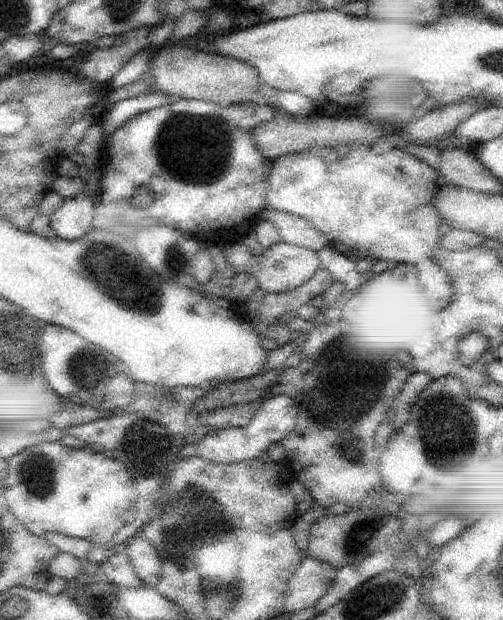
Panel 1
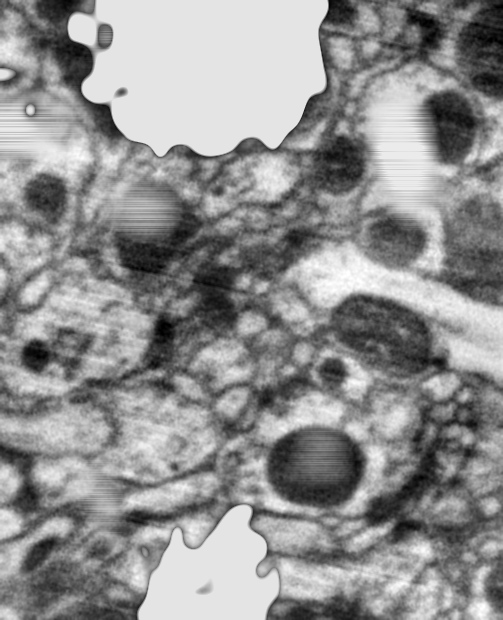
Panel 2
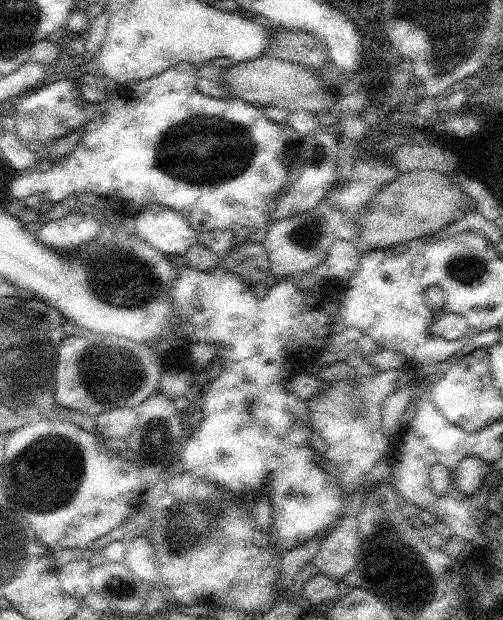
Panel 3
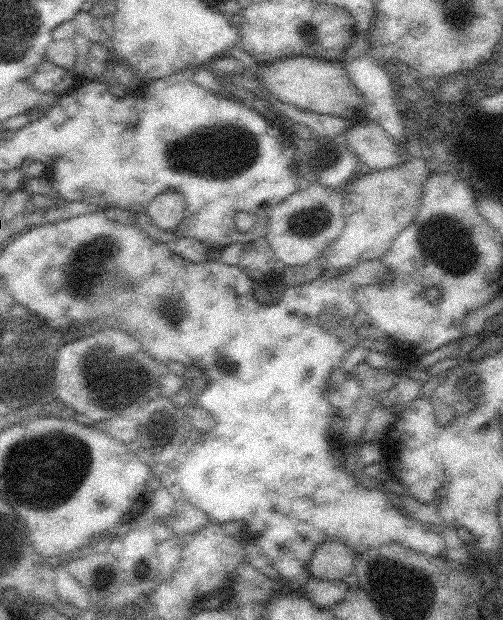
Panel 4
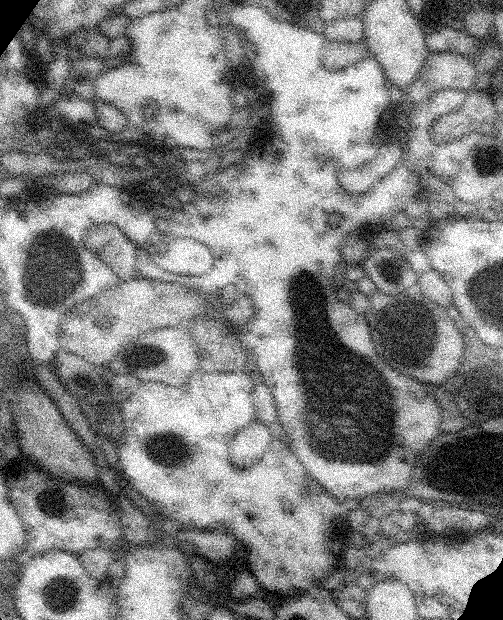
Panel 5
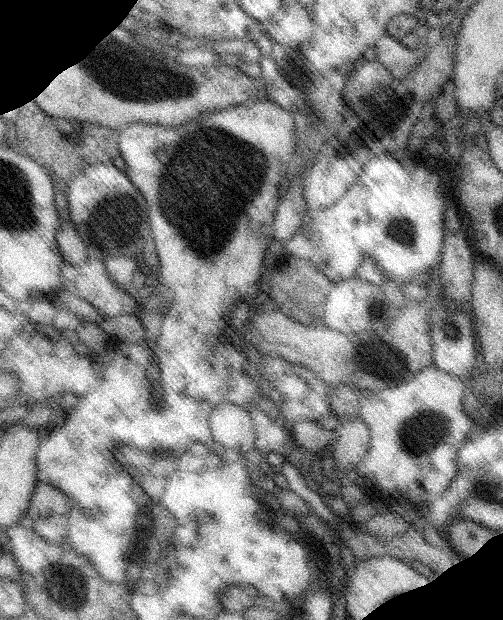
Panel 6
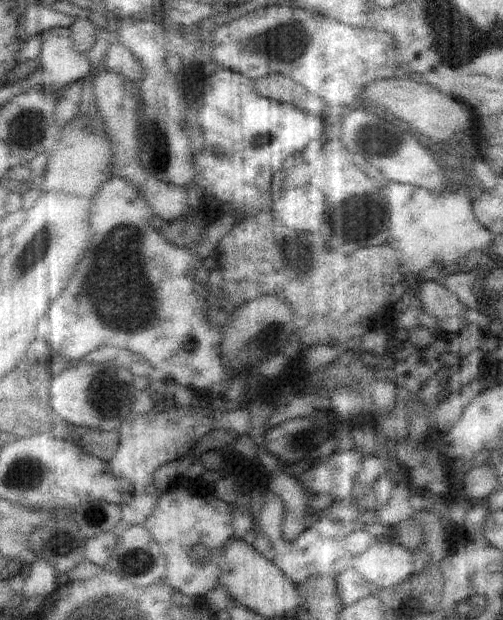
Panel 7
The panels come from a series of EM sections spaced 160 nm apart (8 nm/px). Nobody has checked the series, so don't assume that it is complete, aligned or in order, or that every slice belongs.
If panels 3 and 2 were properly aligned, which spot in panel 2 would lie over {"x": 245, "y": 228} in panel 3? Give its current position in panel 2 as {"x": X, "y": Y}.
{"x": 265, "y": 391}

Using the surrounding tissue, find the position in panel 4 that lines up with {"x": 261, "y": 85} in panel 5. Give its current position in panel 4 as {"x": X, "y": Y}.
{"x": 373, "y": 500}

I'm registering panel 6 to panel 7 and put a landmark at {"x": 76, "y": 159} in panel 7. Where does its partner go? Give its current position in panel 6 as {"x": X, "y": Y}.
{"x": 299, "y": 83}

